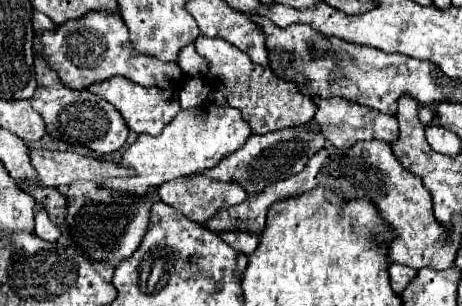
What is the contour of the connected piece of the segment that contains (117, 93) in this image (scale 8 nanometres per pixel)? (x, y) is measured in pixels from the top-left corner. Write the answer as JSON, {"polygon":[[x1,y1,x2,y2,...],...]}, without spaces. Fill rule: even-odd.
{"polygon":[[114,76,110,80,104,82,96,82,92,86,88,86,86,90,90,90,92,94,104,98,114,108,120,110,120,114,124,116,128,128,136,134,148,132,148,134,160,134,162,128,180,112,180,102,178,102,178,88,142,88,140,84,134,84,132,80,124,78,124,76]]}

